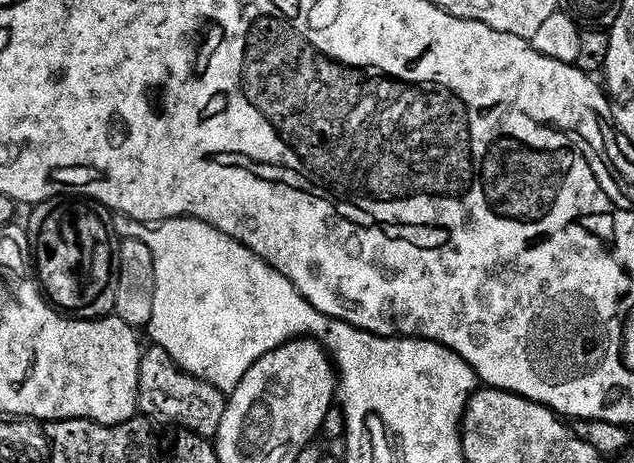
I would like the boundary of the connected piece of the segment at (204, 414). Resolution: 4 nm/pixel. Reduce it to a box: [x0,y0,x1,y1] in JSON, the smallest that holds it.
[139,345,227,439]

